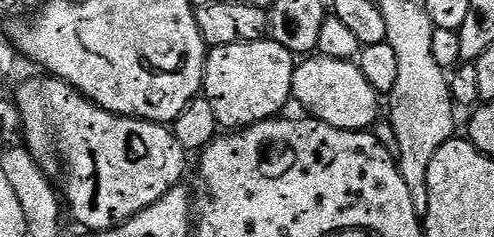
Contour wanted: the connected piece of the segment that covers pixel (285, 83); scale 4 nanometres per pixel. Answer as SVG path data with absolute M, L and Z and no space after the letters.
M262 39L259 41L240 41L239 43L231 43L230 45L214 45L208 50L205 59L205 83L203 86L203 100L211 103L211 108L215 110L215 119L218 126L225 131L240 131L250 129L255 123L260 121L272 121L285 109L285 104L290 104L293 95L293 70L295 68L295 55L291 51L287 51L287 47L283 47L279 43L275 43L272 39Z

